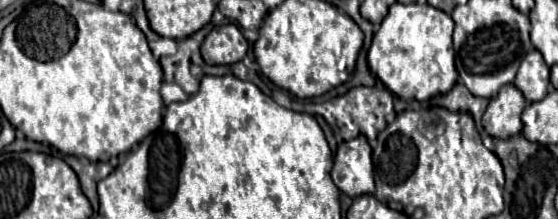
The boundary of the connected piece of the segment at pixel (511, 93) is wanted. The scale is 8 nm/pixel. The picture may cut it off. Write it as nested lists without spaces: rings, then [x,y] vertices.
[[[507,84],[489,102],[481,124],[487,130],[487,134],[491,134],[493,138],[517,136],[523,130],[523,122],[521,122],[523,108],[525,108],[523,94],[513,84]]]

